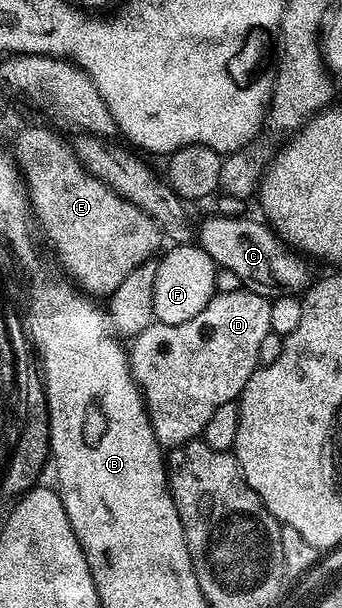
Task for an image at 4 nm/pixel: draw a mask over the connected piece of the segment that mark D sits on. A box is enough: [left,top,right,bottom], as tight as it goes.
[130,290,272,449]

